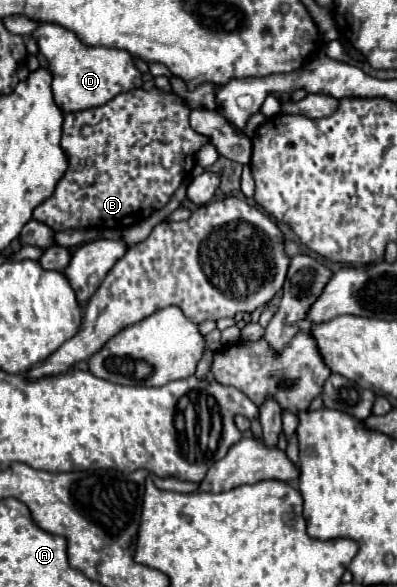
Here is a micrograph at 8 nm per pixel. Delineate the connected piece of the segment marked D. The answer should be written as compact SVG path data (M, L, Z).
M41 23L33 37L41 55L49 61L49 71L53 75L53 97L65 113L105 105L115 95L141 87L141 73L137 71L129 51L115 47L89 47L81 43L73 31L55 23Z

